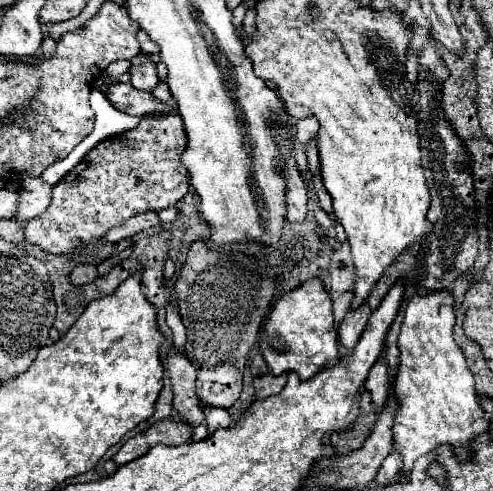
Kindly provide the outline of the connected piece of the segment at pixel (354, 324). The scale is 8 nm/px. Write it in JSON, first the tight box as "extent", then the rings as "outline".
{"extent":[338,303,372,349],"outline":[[[362,303],[358,309],[350,309],[346,313],[346,317],[338,329],[338,339],[346,349],[354,349],[370,315],[372,315],[372,309],[368,307],[368,303]]]}

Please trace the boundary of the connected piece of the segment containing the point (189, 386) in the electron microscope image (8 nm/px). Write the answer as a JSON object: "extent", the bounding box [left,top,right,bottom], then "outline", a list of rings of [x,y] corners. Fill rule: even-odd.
{"extent":[168,347,204,427],"outline":[[[172,347],[168,351],[168,367],[170,367],[170,381],[174,391],[174,401],[172,401],[174,411],[192,427],[200,425],[204,421],[204,411],[196,395],[194,365],[188,361],[188,357],[182,351]]]}

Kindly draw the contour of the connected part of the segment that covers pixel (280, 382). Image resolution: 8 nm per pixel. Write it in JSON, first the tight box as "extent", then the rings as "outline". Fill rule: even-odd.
{"extent":[254,373,288,399],"outline":[[[266,373],[266,375],[258,375],[254,379],[254,389],[256,389],[256,397],[258,399],[266,399],[270,395],[276,395],[284,389],[288,381],[288,373],[282,373],[282,375],[272,375],[272,373]]]}

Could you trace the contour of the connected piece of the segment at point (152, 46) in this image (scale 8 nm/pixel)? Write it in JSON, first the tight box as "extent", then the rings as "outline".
{"extent":[138,29,160,55],"outline":[[[140,29],[140,33],[138,33],[138,41],[140,41],[142,51],[146,51],[148,55],[154,55],[154,53],[158,53],[158,51],[160,51],[158,43],[154,43],[154,41],[146,35],[146,31],[142,31],[142,29]]]}

